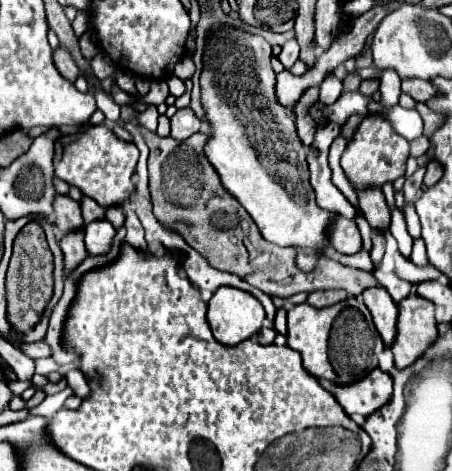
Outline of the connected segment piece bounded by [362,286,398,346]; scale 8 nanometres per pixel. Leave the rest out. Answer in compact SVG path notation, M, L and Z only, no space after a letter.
M380 286L380 288L368 288L364 294L364 304L368 306L374 326L378 334L384 340L384 346L392 346L396 338L396 318L398 318L398 308L390 300L390 294Z

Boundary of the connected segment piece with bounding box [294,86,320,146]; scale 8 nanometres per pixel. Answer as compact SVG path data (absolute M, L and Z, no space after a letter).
M318 86L308 88L302 96L302 100L294 107L297 134L306 146L310 146L316 132L315 122L312 120L309 110L314 102L318 102L318 94L320 94Z

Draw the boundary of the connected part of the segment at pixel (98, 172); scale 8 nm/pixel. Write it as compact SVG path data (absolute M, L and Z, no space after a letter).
M108 124L92 126L80 134L60 136L56 140L54 166L56 176L70 186L76 186L84 196L98 202L102 208L122 206L134 194L132 174L138 162L138 148L132 142L120 140Z

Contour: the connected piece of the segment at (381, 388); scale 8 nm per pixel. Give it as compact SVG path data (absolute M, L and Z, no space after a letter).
M376 368L360 382L348 386L332 386L332 390L346 414L368 418L370 414L374 414L374 410L380 410L386 402L390 402L392 378L390 374Z

